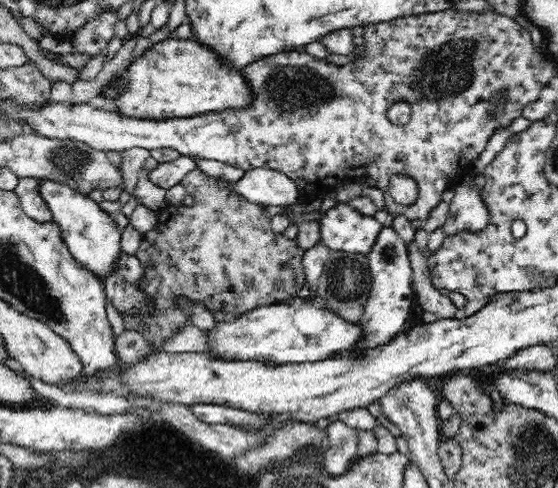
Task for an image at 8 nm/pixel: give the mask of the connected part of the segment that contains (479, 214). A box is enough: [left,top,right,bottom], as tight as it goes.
[443,180,489,236]

